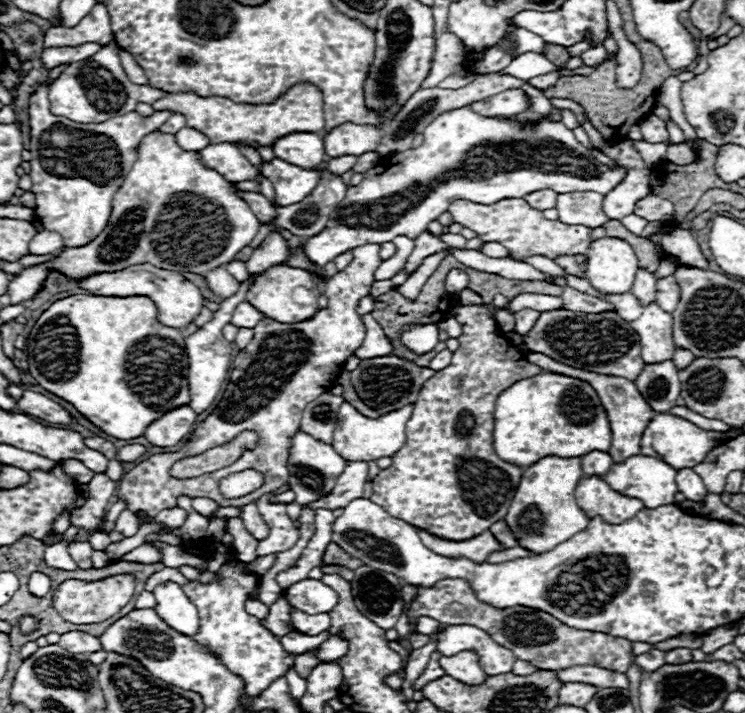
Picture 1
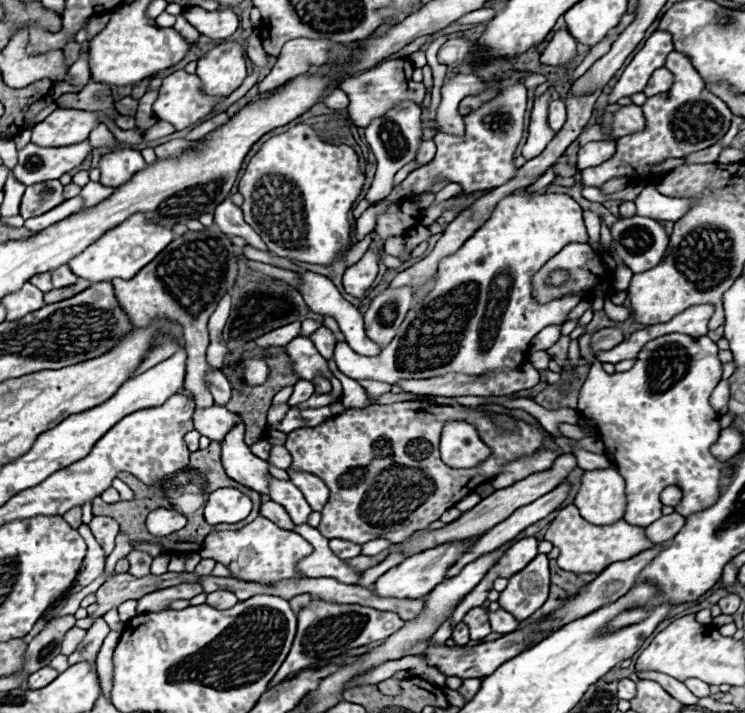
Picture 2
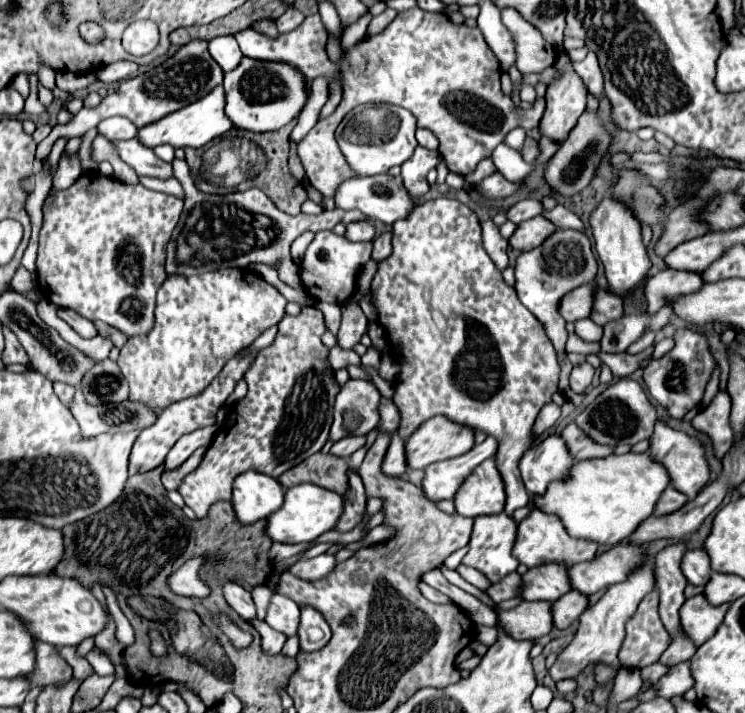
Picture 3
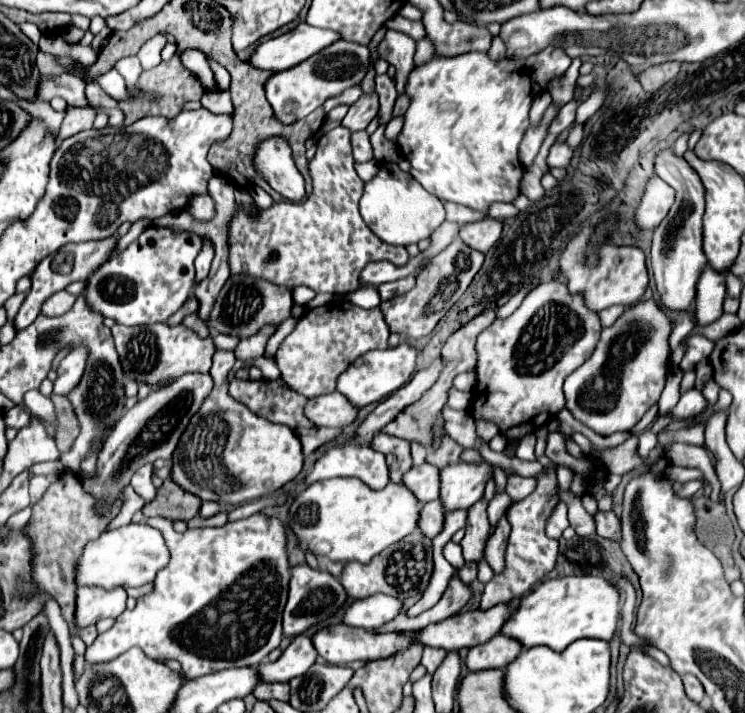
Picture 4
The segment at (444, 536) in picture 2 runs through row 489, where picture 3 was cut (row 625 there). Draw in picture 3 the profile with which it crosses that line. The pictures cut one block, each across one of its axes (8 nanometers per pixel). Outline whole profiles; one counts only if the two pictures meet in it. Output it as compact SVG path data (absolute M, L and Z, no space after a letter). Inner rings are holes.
M522 602L512 610L498 614L498 622L516 640L538 640L554 628L550 620L552 602Z

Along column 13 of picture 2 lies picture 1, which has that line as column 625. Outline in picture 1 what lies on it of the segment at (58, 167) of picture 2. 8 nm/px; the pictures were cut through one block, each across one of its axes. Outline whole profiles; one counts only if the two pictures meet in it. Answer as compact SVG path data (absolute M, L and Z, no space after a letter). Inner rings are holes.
M470 106L454 108L442 112L424 128L424 142L418 148L412 148L400 156L388 156L378 162L376 168L364 174L364 180L358 186L348 188L346 198L332 212L326 228L308 238L306 254L316 266L324 266L332 262L338 254L348 252L356 246L364 244L384 244L394 240L396 236L416 238L420 232L428 228L432 220L436 220L442 212L448 210L448 204L454 200L470 200L476 204L494 204L504 198L524 198L536 190L554 190L554 192L598 192L608 194L626 174L626 168L608 170L600 164L590 150L586 150L574 136L570 128L562 122L540 120L536 124L520 126L516 120L504 118L484 118L474 112Z

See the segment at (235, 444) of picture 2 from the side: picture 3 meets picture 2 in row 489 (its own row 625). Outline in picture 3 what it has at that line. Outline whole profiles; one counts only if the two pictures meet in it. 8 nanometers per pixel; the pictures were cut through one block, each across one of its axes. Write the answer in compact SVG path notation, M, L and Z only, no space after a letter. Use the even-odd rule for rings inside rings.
M258 618L250 620L250 624L252 624L252 626L256 628L256 632L260 634L260 638L262 638L262 650L264 650L266 654L278 654L278 652L282 650L284 640L286 640L286 636L284 636L282 632L276 632L274 628L270 628L266 622L262 622L262 620L258 620Z

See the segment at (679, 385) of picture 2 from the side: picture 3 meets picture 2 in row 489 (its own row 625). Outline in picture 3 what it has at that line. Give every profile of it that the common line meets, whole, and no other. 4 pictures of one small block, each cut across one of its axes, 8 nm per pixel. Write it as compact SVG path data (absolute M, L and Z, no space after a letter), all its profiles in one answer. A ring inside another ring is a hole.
M650 592L626 622L626 638L618 656L620 662L624 658L622 666L642 668L658 662L666 644L670 644L670 636L666 636L666 628L662 628L662 620L658 616L658 594ZM698 594L694 598L688 598L682 608L682 630L690 640L694 640L694 646L700 648L710 636L714 636L716 628L722 624L726 616L728 604L712 606L708 600L704 600L704 594Z

